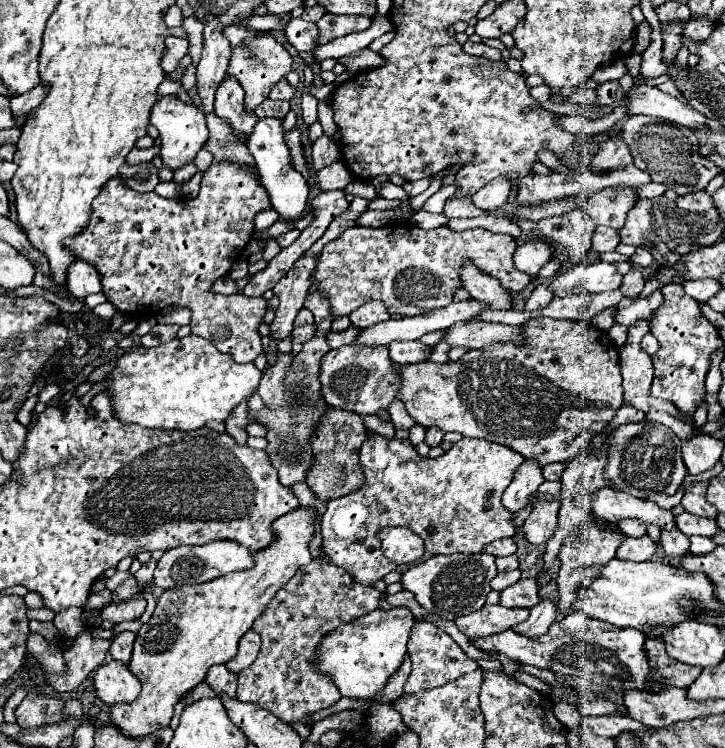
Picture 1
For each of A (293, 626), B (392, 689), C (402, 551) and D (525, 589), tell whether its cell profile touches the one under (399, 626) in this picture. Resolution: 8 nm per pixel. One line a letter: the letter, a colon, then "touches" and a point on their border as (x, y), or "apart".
A: touches (330, 634)
B: touches (390, 677)
C: apart
D: apart

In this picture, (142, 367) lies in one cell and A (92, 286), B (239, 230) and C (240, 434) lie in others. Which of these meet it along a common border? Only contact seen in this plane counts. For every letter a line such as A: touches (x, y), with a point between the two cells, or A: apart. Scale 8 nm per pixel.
A: apart
B: touches (221, 351)
C: touches (234, 410)

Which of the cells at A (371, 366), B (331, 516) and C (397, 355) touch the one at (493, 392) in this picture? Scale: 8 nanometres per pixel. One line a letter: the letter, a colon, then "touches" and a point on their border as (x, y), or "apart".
A: touches (402, 381)
B: touches (497, 443)
C: touches (413, 363)

